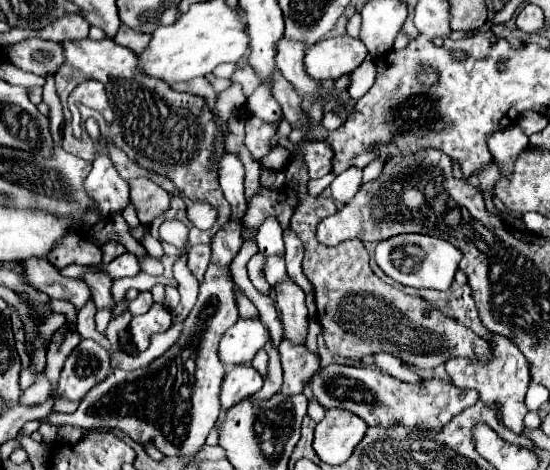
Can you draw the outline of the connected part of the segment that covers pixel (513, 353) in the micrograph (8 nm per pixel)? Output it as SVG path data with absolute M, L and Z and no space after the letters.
M495 335L495 339L491 341L491 349L495 349L495 353L493 353L493 357L491 357L491 361L487 365L479 365L475 361L463 361L461 357L457 357L457 359L451 357L451 361L447 361L445 369L449 371L449 377L457 387L479 391L481 401L499 403L505 427L509 427L509 431L513 431L515 435L521 435L525 431L523 417L527 415L525 393L527 393L527 385L531 381L529 361L517 349L517 345L513 341L509 341L509 339L505 339L505 337Z

